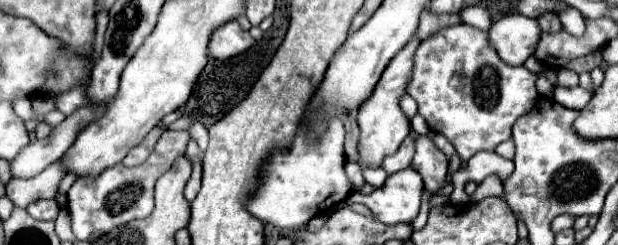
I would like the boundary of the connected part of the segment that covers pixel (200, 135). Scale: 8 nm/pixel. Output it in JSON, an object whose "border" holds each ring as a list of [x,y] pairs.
{"border":[[[191,122],[189,132],[191,132],[191,138],[199,144],[199,148],[201,148],[201,150],[205,150],[205,148],[207,148],[207,142],[209,142],[207,128],[205,128],[201,122]]]}

